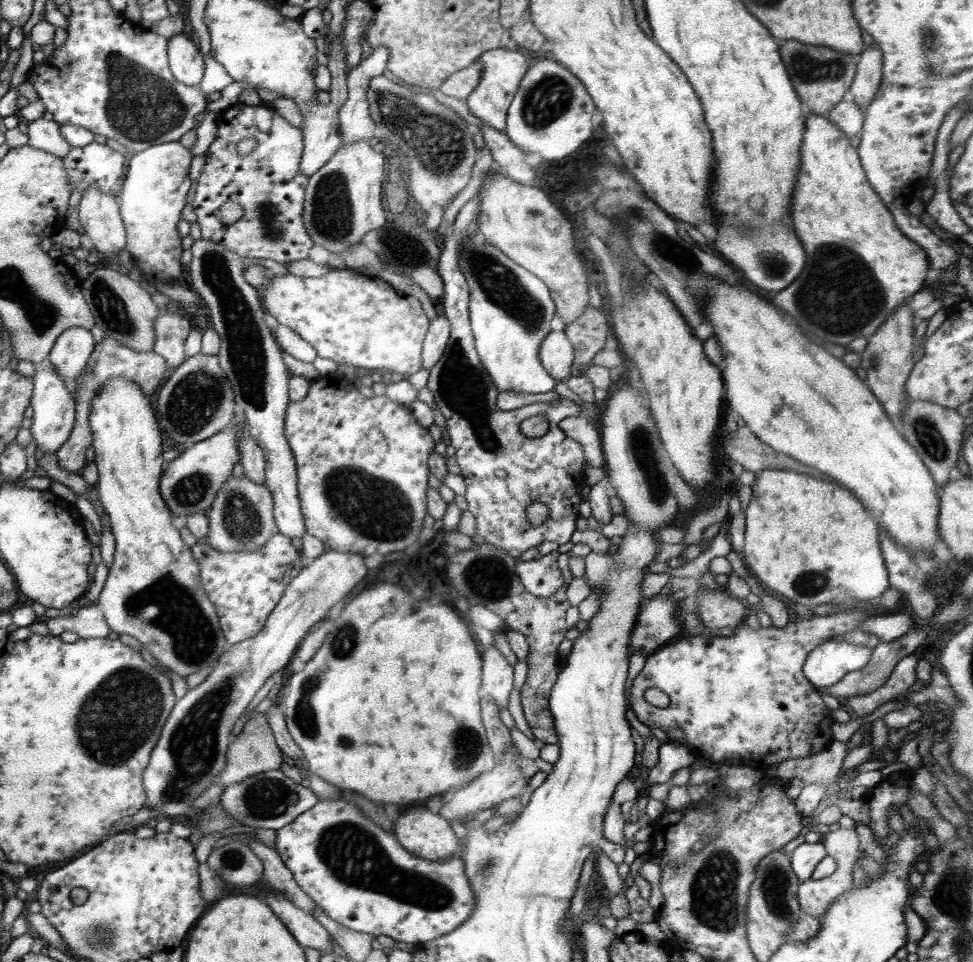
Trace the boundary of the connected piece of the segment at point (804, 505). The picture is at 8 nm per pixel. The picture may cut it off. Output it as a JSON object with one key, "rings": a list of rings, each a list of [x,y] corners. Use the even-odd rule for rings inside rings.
{"rings":[[[762,470],[755,475],[755,480],[751,484],[754,496],[746,509],[746,536],[741,555],[751,575],[762,582],[767,591],[807,608],[821,604],[850,608],[859,601],[870,602],[880,598],[890,587],[880,550],[879,524],[866,513],[865,504],[854,498],[846,488],[810,478],[806,474],[784,470]]]}

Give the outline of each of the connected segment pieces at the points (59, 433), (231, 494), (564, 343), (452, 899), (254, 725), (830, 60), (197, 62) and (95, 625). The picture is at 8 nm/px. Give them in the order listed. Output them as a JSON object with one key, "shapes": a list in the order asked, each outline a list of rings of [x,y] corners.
{"shapes":[[[[52,367],[33,375],[34,386],[31,397],[33,417],[28,425],[37,448],[50,454],[54,454],[68,440],[75,423],[75,404],[72,400],[72,393],[64,386],[58,371]]],[[[229,476],[222,485],[211,507],[206,510],[209,531],[205,541],[212,548],[227,553],[228,551],[244,550],[252,552],[260,550],[273,534],[279,530],[273,515],[273,496],[267,486],[252,482],[245,477]]],[[[550,330],[544,341],[540,342],[538,356],[542,367],[552,375],[556,384],[564,383],[571,377],[574,348],[564,331]]],[[[344,800],[319,801],[310,810],[300,814],[296,819],[286,827],[280,828],[274,832],[276,841],[274,842],[274,850],[280,855],[282,863],[292,872],[294,881],[298,886],[320,907],[332,920],[339,922],[346,928],[364,932],[372,936],[388,936],[396,942],[422,944],[431,941],[436,941],[440,936],[449,934],[454,929],[458,928],[467,918],[470,918],[475,907],[475,896],[473,895],[468,878],[464,874],[464,862],[460,858],[460,854],[456,852],[450,858],[445,858],[444,861],[428,861],[426,858],[414,856],[406,851],[394,833],[388,833],[376,823],[360,814],[358,806],[348,804]]],[[[257,713],[248,719],[242,731],[236,738],[233,738],[227,748],[227,763],[220,772],[222,784],[218,784],[224,790],[228,785],[243,781],[254,774],[260,774],[267,770],[280,770],[283,763],[281,750],[276,744],[274,735],[269,727],[265,713]]],[[[796,40],[782,44],[780,54],[792,80],[792,86],[798,93],[805,118],[806,115],[826,116],[840,101],[848,97],[859,61],[858,54],[838,52],[827,46],[804,46]]],[[[180,32],[169,38],[167,53],[169,67],[174,78],[188,86],[198,85],[205,69],[205,62],[199,47]]],[[[82,606],[76,615],[50,617],[46,626],[49,634],[58,637],[65,630],[73,630],[82,638],[104,638],[113,636],[98,606]]]]}

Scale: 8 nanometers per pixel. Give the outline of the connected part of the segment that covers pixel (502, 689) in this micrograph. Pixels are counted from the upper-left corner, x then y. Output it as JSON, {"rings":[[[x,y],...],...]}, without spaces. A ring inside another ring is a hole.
{"rings":[[[485,647],[482,672],[482,690],[495,698],[499,710],[506,707],[513,689],[513,666],[496,647]]]}

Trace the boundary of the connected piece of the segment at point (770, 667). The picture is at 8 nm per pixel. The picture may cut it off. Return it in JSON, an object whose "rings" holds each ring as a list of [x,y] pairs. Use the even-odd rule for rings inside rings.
{"rings":[[[844,612],[834,613],[834,615],[826,616],[811,616],[810,618],[796,617],[790,619],[788,624],[784,628],[761,627],[760,629],[752,629],[746,622],[740,623],[735,628],[735,634],[731,637],[720,637],[709,635],[707,633],[690,638],[684,638],[678,640],[678,642],[668,642],[664,646],[661,646],[654,654],[646,657],[645,665],[640,673],[633,680],[632,686],[630,686],[629,706],[636,714],[636,718],[640,720],[646,726],[653,726],[661,728],[663,731],[669,728],[677,728],[682,730],[684,744],[690,749],[690,752],[698,758],[713,766],[728,763],[733,766],[751,766],[762,768],[770,768],[774,765],[784,762],[787,758],[806,758],[806,756],[812,756],[812,754],[818,754],[826,750],[830,743],[833,741],[832,725],[833,716],[831,715],[831,709],[826,706],[824,700],[821,697],[821,693],[818,689],[804,676],[803,664],[806,657],[822,642],[830,642],[836,638],[836,636],[842,636],[850,630],[856,630],[862,624],[863,620],[866,620],[869,616],[866,612]],[[647,688],[660,688],[662,692],[668,694],[670,703],[666,708],[659,708],[648,703],[644,699],[644,692]]]}

